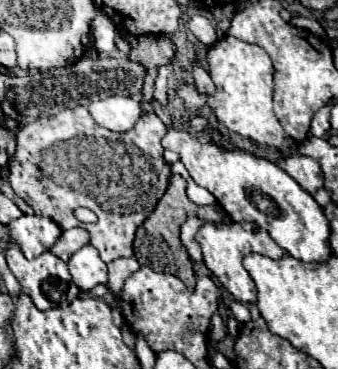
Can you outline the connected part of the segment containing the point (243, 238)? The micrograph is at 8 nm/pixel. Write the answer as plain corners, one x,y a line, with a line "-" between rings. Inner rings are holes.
230,222
230,224
222,224
222,226
204,224
196,234
196,242
202,248
206,268
214,274
214,278
222,284
222,288
226,288
242,304
256,300
256,286
254,286
252,278
248,276
248,272
244,270
242,258
250,252
259,253
269,258
282,258
284,256
284,250
268,236
266,230
262,230
254,224
244,224
244,222
242,224

